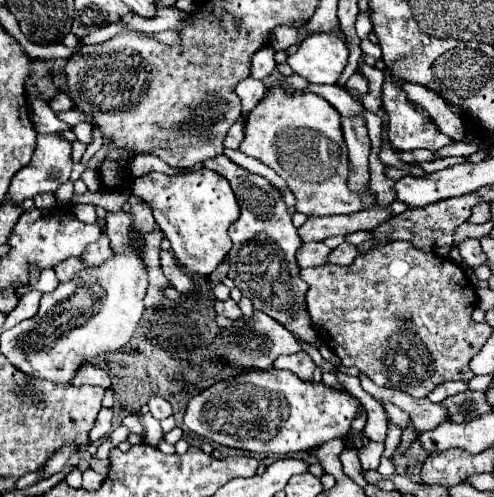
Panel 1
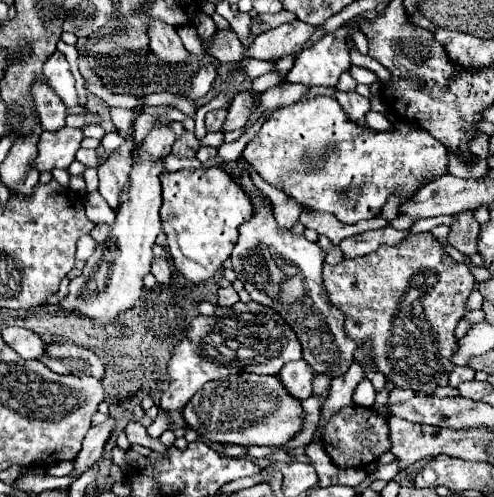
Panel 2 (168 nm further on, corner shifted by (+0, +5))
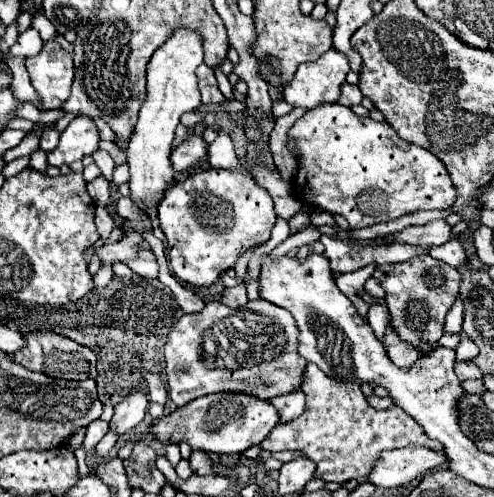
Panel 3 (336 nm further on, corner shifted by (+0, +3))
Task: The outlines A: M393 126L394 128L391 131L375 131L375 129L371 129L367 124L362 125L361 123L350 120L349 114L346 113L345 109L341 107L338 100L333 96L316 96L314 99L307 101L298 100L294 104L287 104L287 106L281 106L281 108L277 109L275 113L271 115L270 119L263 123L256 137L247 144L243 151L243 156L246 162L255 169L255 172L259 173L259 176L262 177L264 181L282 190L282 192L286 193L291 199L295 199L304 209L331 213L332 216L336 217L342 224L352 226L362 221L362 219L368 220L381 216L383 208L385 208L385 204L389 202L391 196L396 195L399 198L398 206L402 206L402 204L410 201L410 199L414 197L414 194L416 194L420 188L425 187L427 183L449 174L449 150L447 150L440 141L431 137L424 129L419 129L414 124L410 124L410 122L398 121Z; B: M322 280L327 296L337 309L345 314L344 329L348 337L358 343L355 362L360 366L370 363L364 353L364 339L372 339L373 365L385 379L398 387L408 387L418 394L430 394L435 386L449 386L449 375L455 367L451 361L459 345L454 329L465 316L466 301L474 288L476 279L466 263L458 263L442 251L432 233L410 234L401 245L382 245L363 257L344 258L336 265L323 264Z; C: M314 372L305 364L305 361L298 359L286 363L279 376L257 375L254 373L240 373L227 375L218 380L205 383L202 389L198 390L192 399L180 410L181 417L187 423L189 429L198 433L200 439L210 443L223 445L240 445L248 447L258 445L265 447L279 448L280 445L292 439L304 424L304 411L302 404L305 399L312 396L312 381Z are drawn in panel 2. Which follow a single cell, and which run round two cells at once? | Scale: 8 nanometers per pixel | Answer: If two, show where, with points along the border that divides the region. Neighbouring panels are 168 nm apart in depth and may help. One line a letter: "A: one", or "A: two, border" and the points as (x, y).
A: one
B: one
C: two, border (279, 376), (278, 380), (282, 387), (295, 399), (301, 401)

